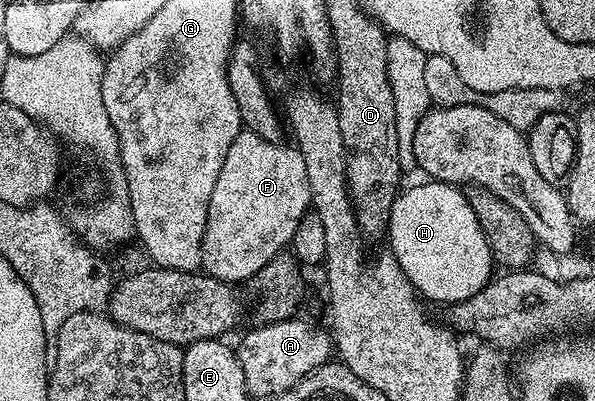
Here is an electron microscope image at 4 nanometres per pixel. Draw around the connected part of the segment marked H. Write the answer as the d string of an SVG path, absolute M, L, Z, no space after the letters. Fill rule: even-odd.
M424 180L420 190L416 186L407 190L408 187L403 191L402 196L397 196L394 200L388 221L386 242L392 245L389 246L390 252L398 260L402 272L406 272L406 276L412 281L413 288L429 303L432 301L447 304L466 300L476 293L479 287L488 285L494 274L492 250L482 232L478 216L468 202L467 193L459 185L435 180Z

